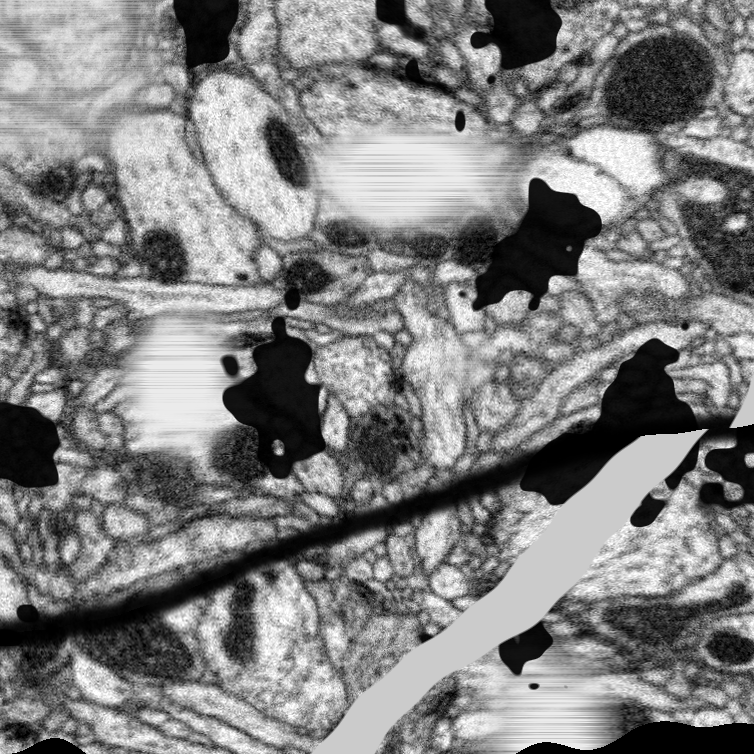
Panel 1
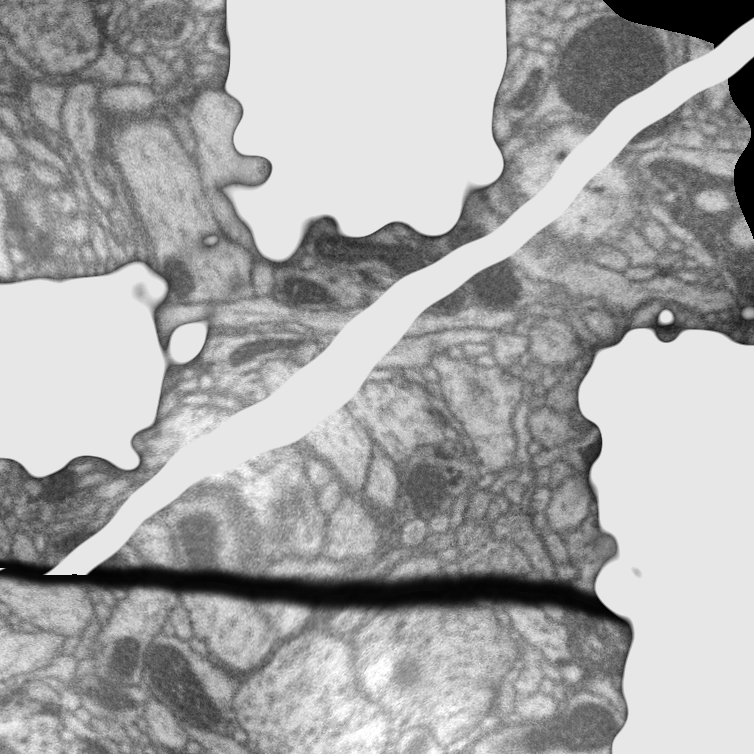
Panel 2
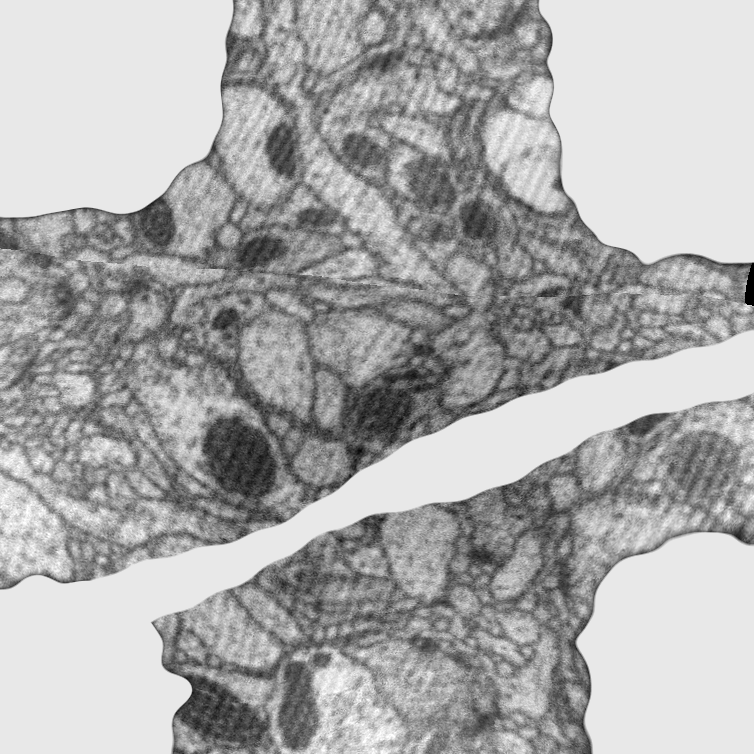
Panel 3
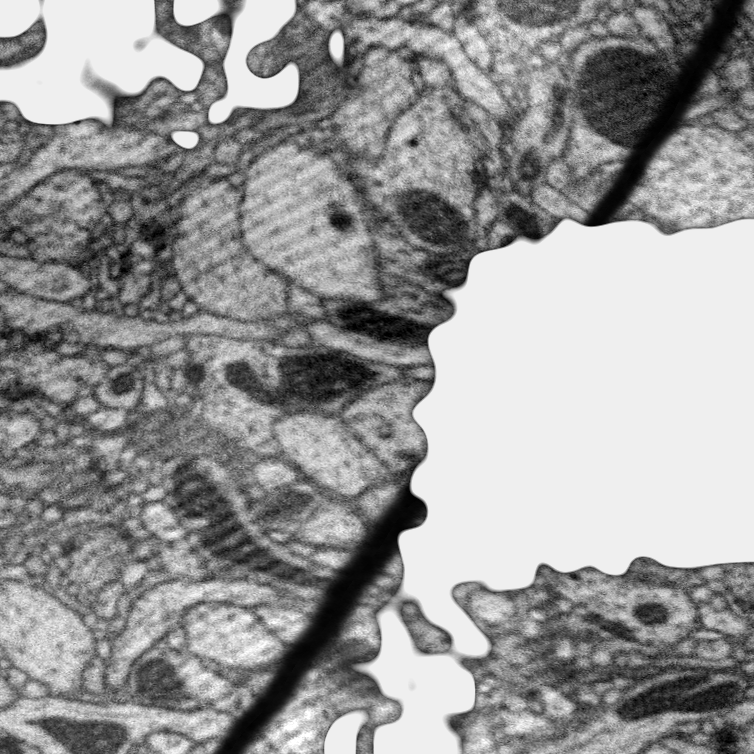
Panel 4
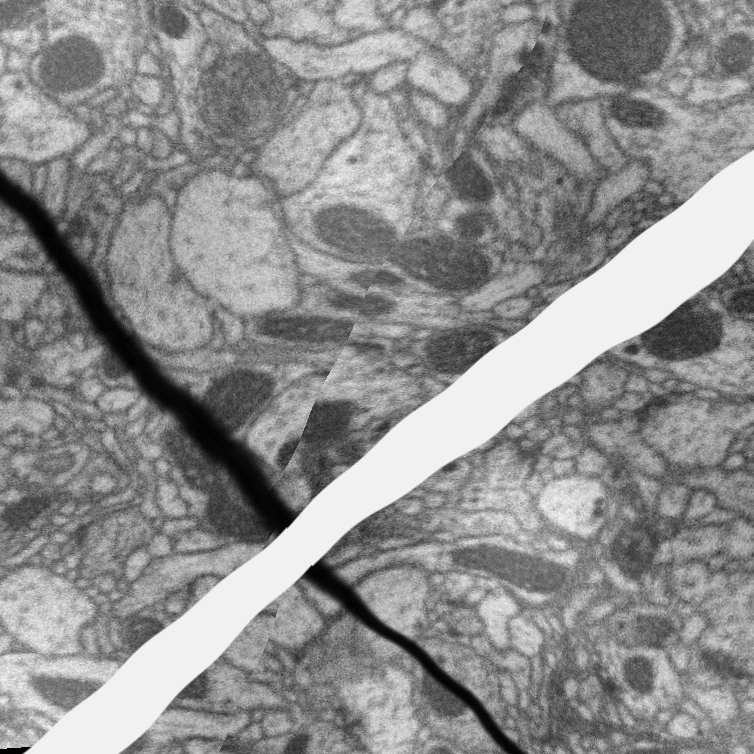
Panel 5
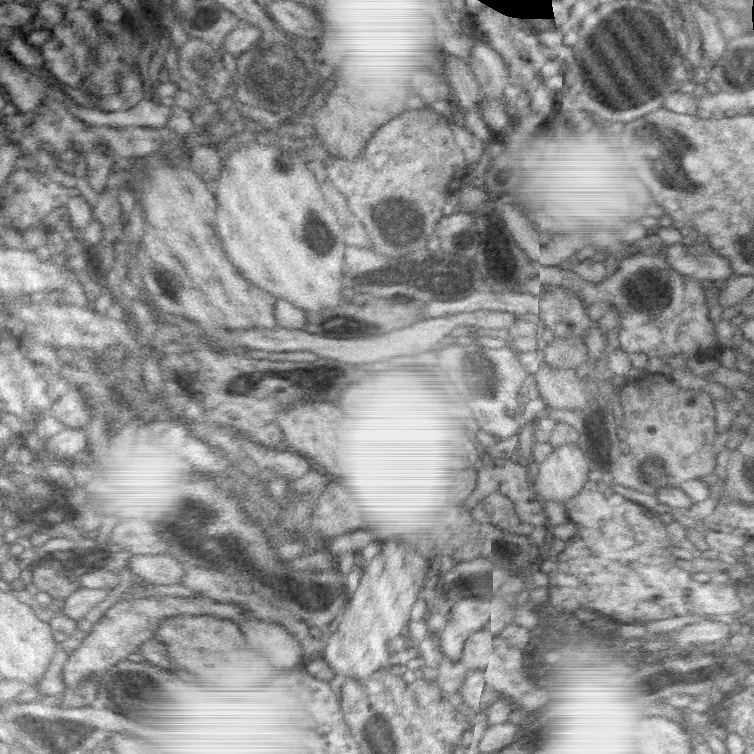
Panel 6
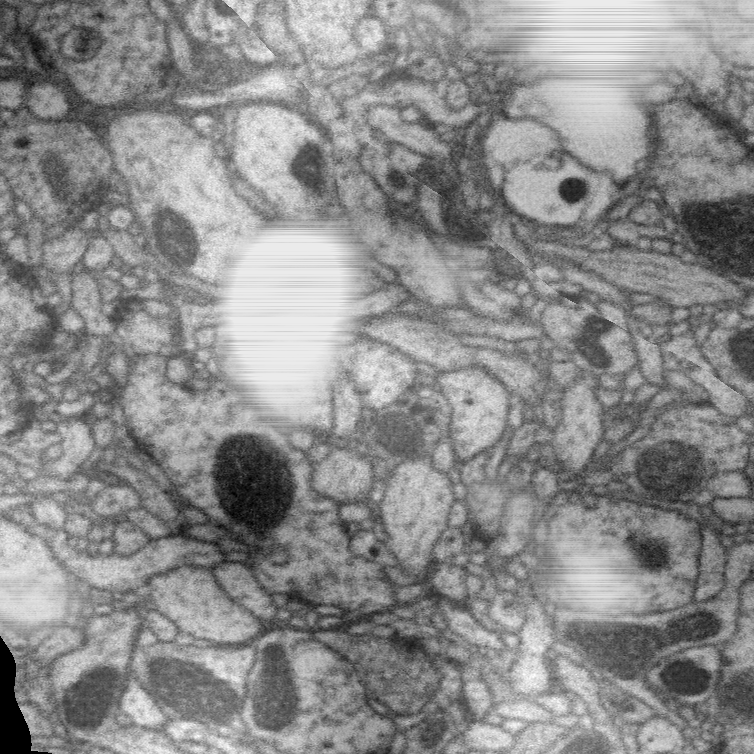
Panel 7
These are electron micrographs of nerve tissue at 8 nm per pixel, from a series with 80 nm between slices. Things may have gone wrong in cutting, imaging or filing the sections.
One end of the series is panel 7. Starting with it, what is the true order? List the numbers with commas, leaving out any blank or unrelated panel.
7, 3, 1, 2, 6, 4, 5

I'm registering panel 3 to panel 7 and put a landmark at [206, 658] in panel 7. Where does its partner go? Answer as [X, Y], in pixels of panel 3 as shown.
[233, 680]

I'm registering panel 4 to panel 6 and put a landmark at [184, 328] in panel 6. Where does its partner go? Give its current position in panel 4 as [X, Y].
[199, 310]

